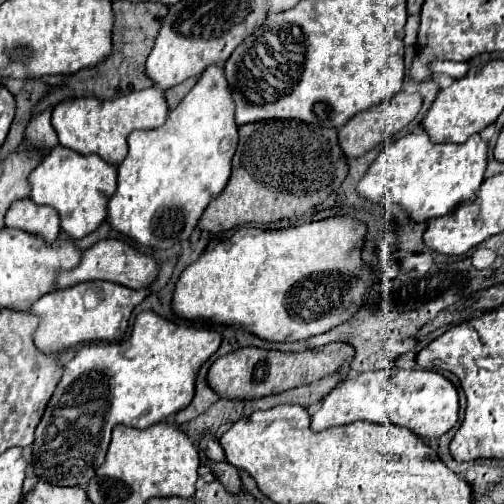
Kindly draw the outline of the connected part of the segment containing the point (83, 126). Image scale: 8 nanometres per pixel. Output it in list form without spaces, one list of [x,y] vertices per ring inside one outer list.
[[[159,87],[121,95],[113,101],[101,101],[91,97],[79,97],[63,101],[53,111],[53,129],[59,135],[59,143],[81,155],[99,155],[111,165],[119,165],[127,157],[127,135],[135,129],[157,129],[167,119],[165,93]]]

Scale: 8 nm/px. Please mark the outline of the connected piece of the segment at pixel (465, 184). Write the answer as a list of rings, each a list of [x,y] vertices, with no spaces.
[[[409,133],[387,145],[357,185],[357,193],[373,203],[395,203],[413,223],[443,217],[479,191],[487,167],[487,143],[473,135],[467,143],[431,143],[425,133]]]

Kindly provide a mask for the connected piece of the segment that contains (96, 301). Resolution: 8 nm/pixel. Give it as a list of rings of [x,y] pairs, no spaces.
[[[109,281],[79,283],[71,289],[59,289],[47,293],[31,305],[31,313],[39,317],[39,325],[33,335],[35,347],[43,353],[59,353],[69,347],[75,347],[77,343],[121,341],[127,331],[133,307],[139,305],[147,295],[149,295],[147,287],[127,289],[123,285],[115,285]]]

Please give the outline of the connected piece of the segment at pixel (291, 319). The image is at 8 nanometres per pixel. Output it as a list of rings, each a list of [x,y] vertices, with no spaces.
[[[351,217],[287,229],[243,227],[181,273],[171,309],[181,319],[229,325],[271,343],[325,333],[347,321],[373,285],[371,271],[361,261],[363,237],[365,227]]]

